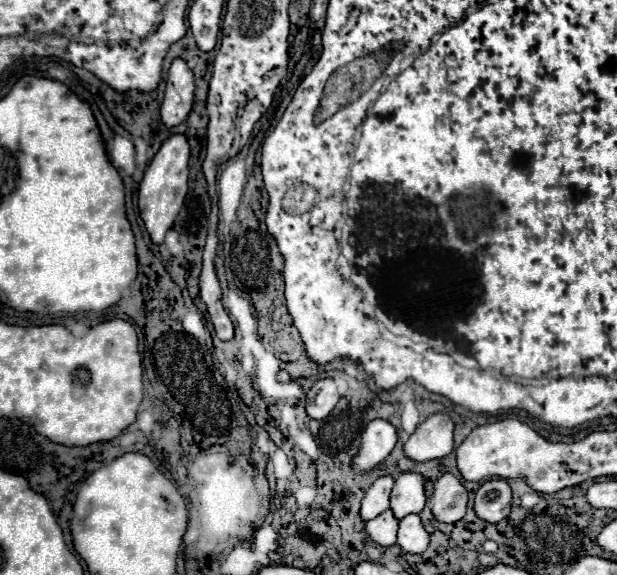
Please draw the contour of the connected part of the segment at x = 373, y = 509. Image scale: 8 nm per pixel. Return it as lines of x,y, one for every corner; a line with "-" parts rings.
382,475
366,491
366,495
362,499
362,509
360,509
360,513
366,521
374,519
376,515
380,515
382,511
388,509
388,499
390,499
392,485
394,485
394,477
392,475

